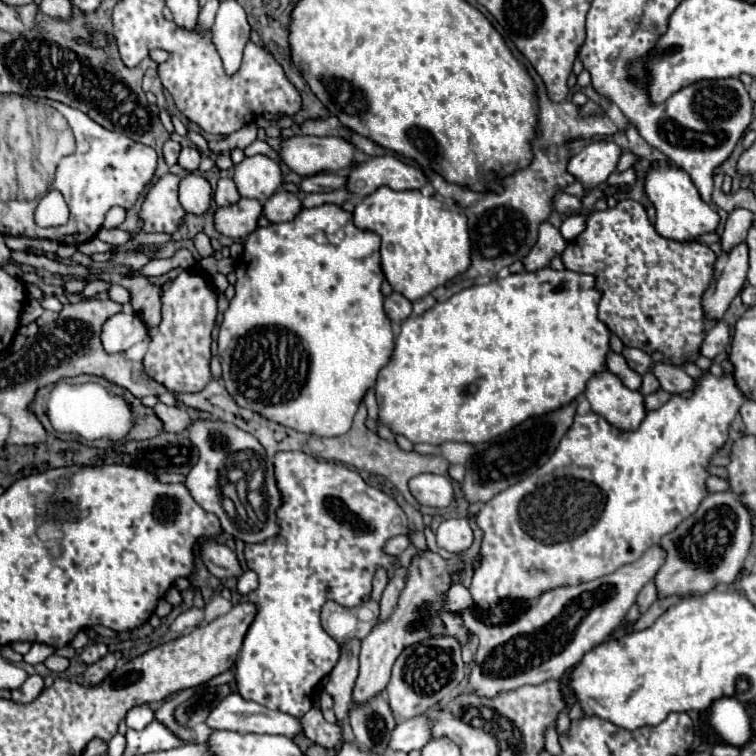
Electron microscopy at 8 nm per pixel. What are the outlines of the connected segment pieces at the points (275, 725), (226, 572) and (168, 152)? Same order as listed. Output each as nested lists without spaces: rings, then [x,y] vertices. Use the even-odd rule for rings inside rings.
[[[237,692],[223,698],[223,702],[211,710],[205,724],[213,730],[233,730],[239,734],[283,734],[295,738],[301,734],[301,722],[289,714],[279,714],[257,702],[241,698]]]
[[[215,540],[201,542],[201,560],[207,566],[207,570],[221,580],[231,578],[231,576],[239,576],[243,572],[233,550],[227,548],[225,544],[215,542]]]
[[[167,140],[165,146],[163,146],[163,158],[167,162],[167,166],[173,166],[177,164],[177,158],[179,158],[179,152],[181,152],[181,146],[173,140]]]

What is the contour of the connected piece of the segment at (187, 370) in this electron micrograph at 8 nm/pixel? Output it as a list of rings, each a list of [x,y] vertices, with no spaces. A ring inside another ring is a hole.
[[[183,270],[173,284],[161,292],[163,320],[149,338],[143,368],[149,378],[173,394],[199,392],[211,382],[211,328],[217,316],[217,294],[211,280],[199,270]]]

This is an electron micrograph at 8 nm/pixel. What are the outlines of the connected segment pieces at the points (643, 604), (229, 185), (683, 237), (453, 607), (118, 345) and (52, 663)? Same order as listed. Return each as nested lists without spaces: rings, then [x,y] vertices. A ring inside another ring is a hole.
[[[649,582],[649,584],[639,592],[635,604],[639,606],[639,612],[647,612],[649,606],[651,606],[655,600],[657,600],[657,590],[655,590],[655,584]]]
[[[225,176],[225,178],[219,178],[217,182],[217,188],[213,192],[213,200],[219,204],[219,206],[231,206],[231,202],[237,202],[241,196],[239,192],[235,190],[235,182]]]
[[[659,160],[655,162],[647,174],[645,174],[645,196],[649,198],[649,202],[655,206],[657,210],[657,222],[655,222],[655,230],[671,240],[677,242],[687,242],[693,236],[705,234],[705,232],[715,232],[715,228],[719,226],[719,214],[699,198],[699,192],[695,188],[695,184],[691,182],[689,174],[675,166],[669,160]]]
[[[453,584],[451,590],[447,592],[445,606],[447,606],[449,612],[463,612],[465,608],[473,606],[473,598],[463,584]]]
[[[131,312],[113,314],[111,318],[105,320],[101,328],[101,344],[107,354],[125,352],[127,348],[145,340],[147,336],[149,336],[147,326],[143,326],[143,322],[139,322],[139,318],[135,318],[135,314]]]
[[[53,654],[53,656],[49,656],[45,662],[43,662],[49,670],[55,670],[55,672],[63,672],[67,666],[69,666],[69,660],[67,658],[63,658],[63,656],[57,656],[57,654]]]

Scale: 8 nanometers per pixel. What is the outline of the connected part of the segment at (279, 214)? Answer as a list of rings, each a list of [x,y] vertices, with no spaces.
[[[285,190],[275,192],[265,204],[263,204],[263,216],[269,222],[289,222],[295,218],[295,214],[301,210],[301,200]]]

